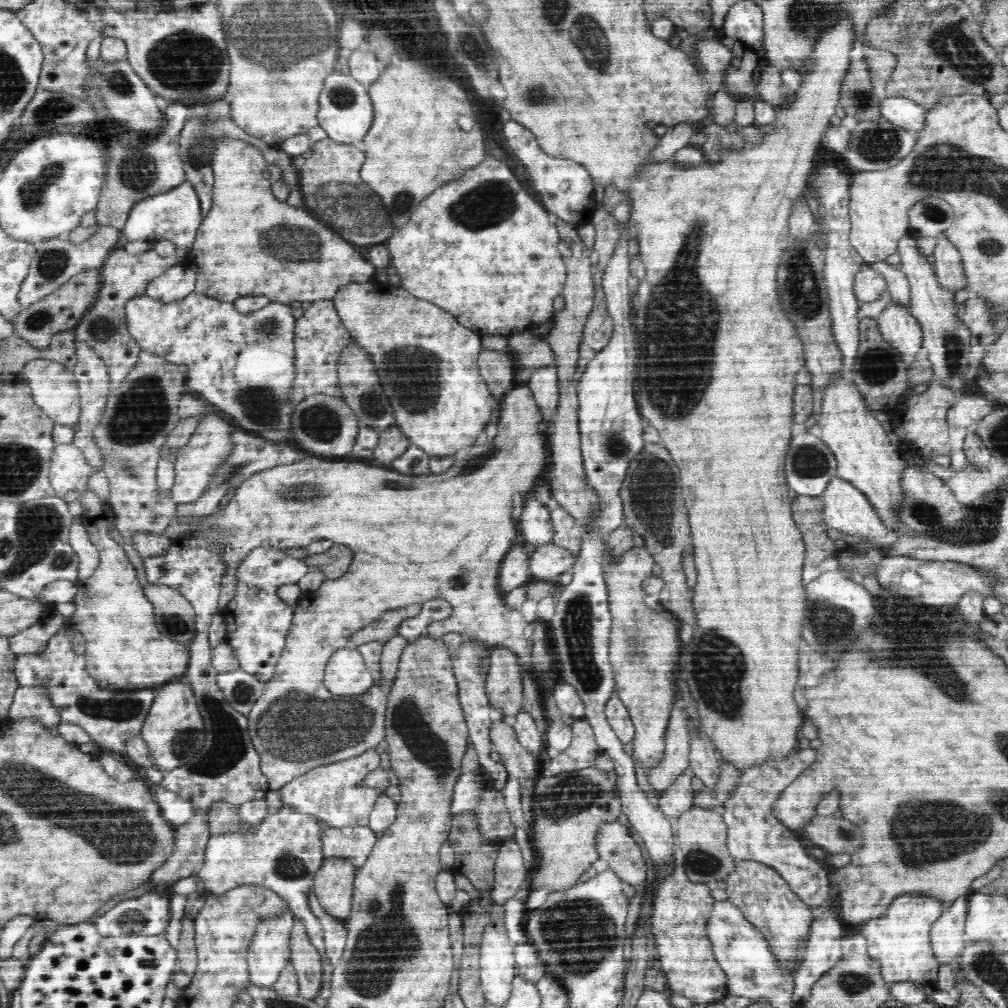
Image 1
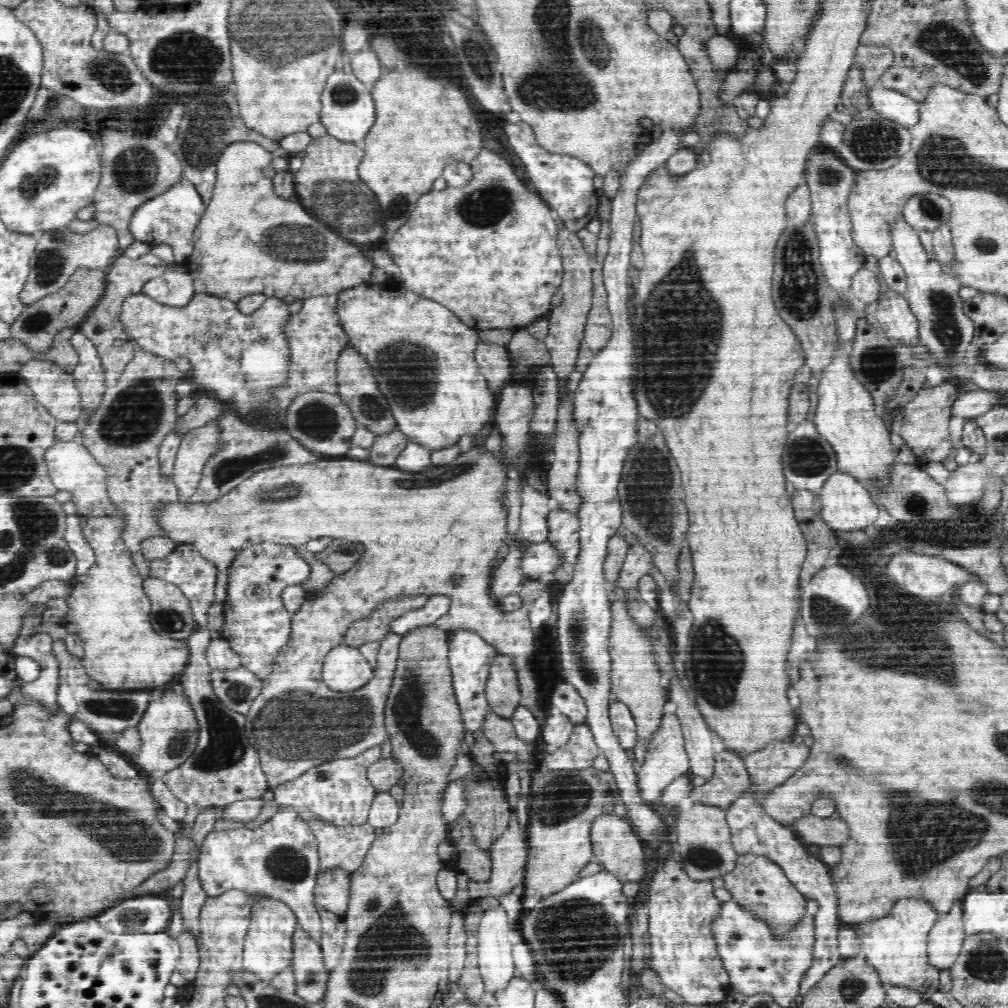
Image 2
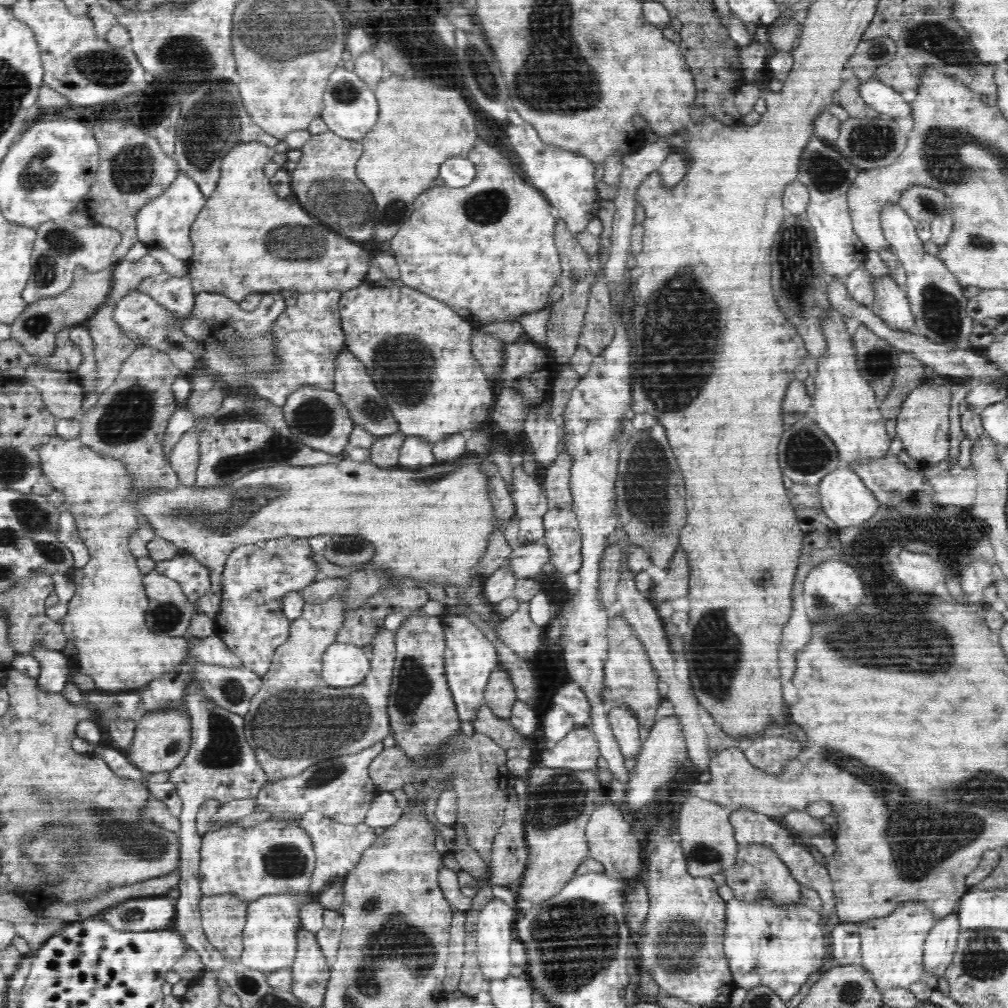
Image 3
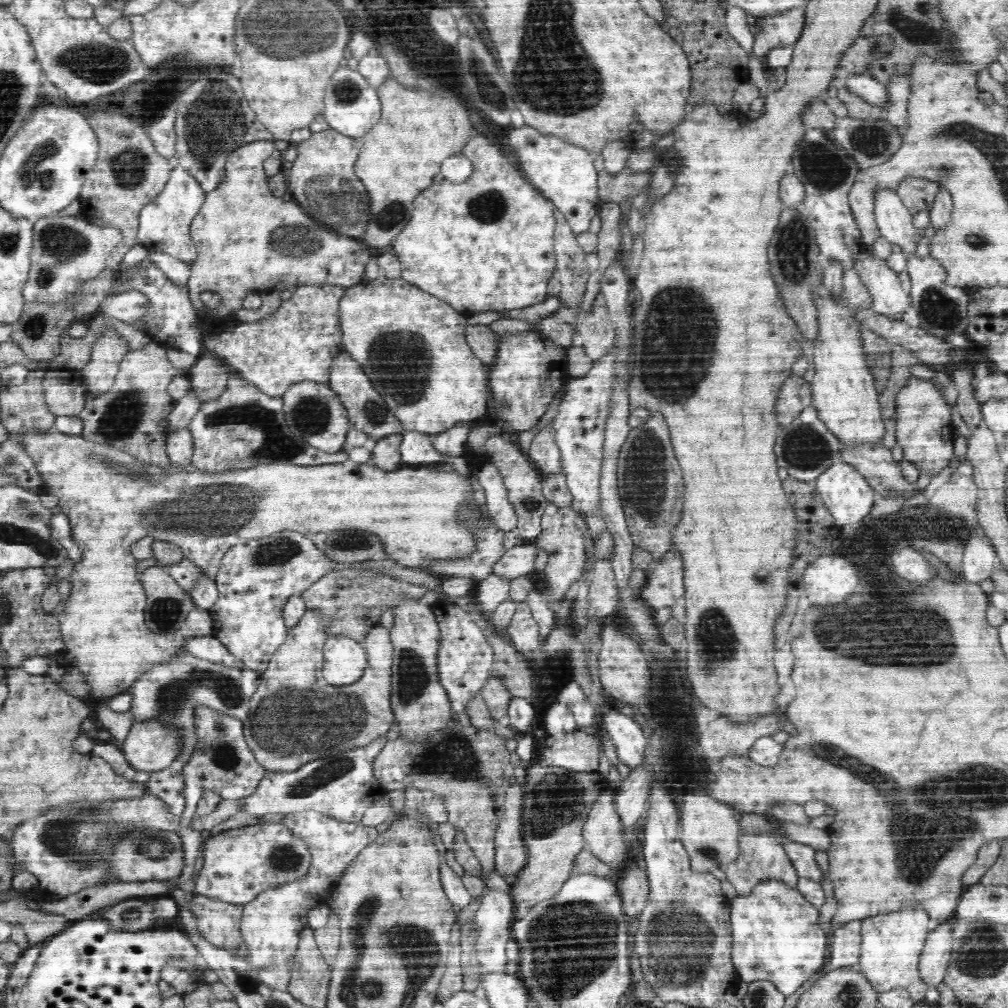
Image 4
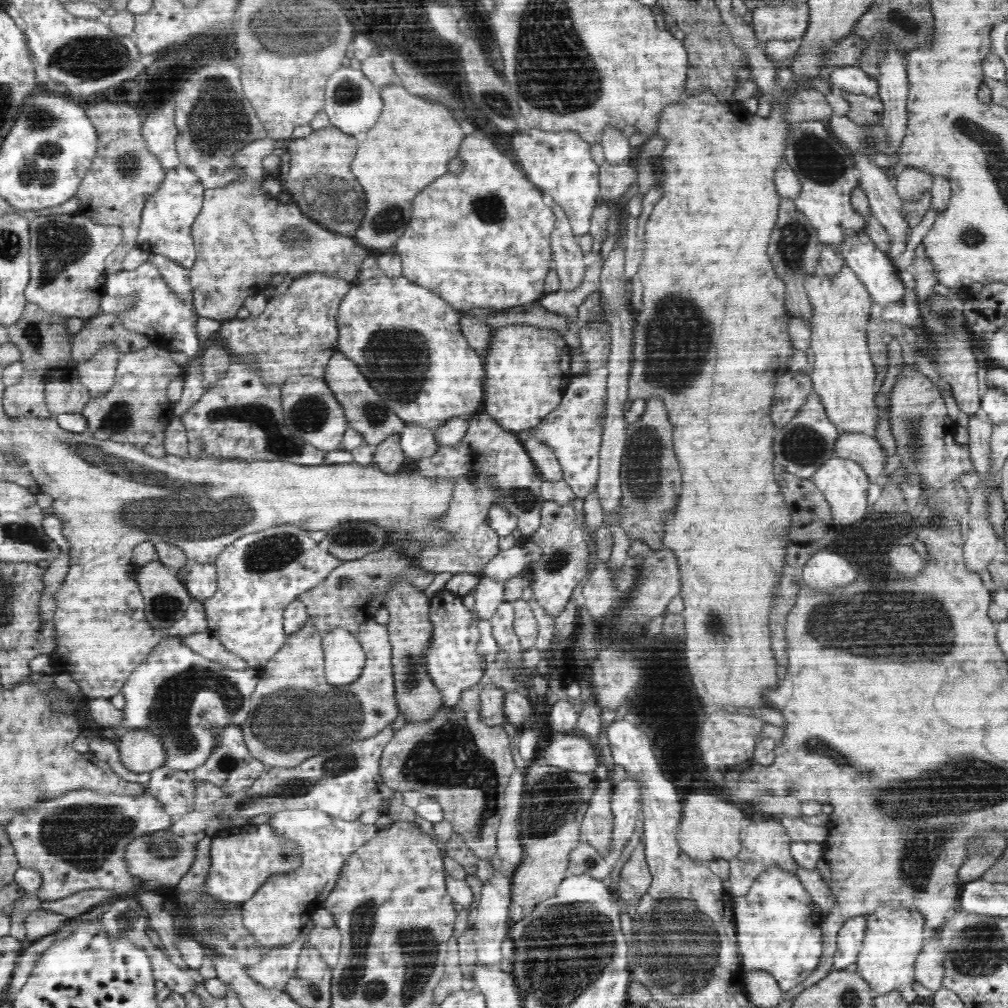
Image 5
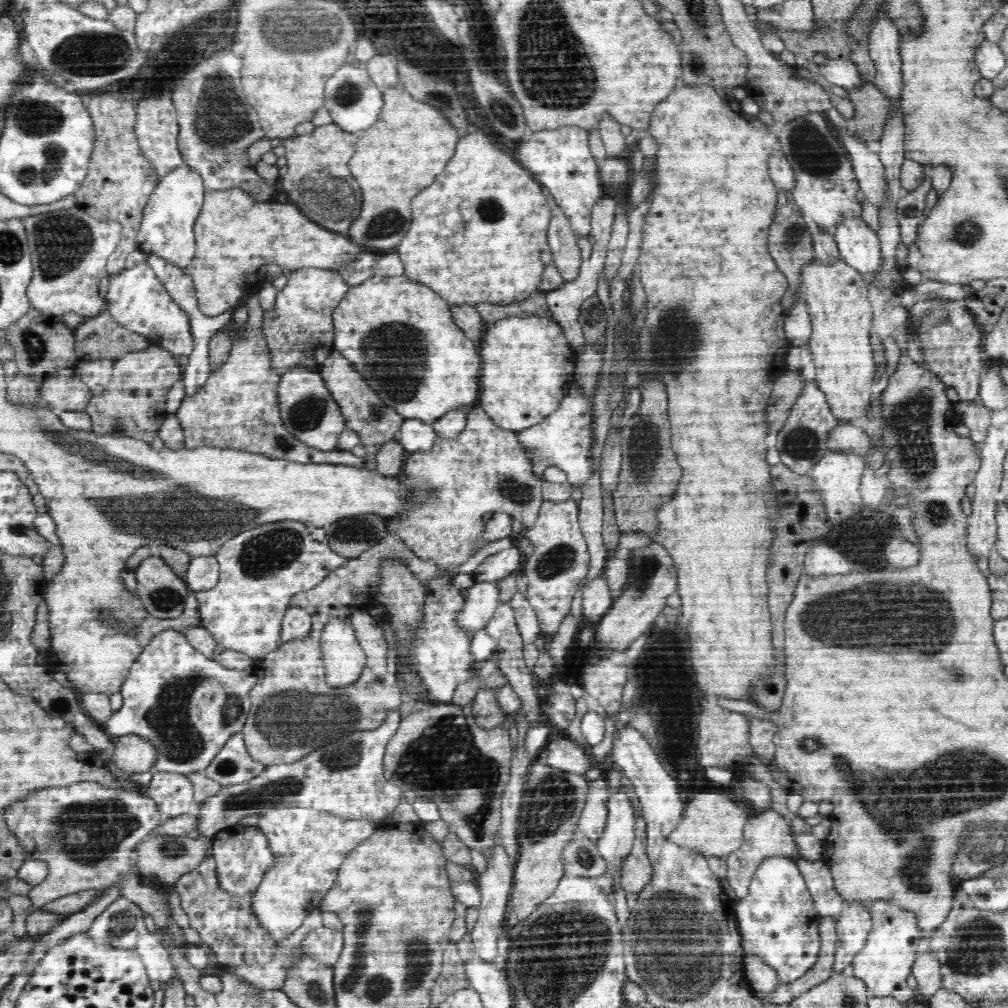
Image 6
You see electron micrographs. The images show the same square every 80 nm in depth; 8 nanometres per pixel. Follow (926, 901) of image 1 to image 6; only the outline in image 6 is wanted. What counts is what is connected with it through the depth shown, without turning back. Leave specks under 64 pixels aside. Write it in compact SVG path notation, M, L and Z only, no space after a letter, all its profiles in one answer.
M874 900L868 909L871 914L872 928L862 950L858 951L858 954L856 954L851 962L853 976L867 986L871 996L892 996L900 1002L908 1002L910 998L916 996L916 991L908 987L908 976L912 974L912 965L923 948L926 935L918 928L914 913L904 910L894 901Z

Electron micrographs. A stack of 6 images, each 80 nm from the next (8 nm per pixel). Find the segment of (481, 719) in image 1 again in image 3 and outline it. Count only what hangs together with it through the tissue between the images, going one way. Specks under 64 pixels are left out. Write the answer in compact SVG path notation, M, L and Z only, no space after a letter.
M447 612L440 617L446 641L443 655L444 673L461 722L474 723L477 711L485 704L484 689L486 688L491 670L498 665L496 647L486 635L466 615Z

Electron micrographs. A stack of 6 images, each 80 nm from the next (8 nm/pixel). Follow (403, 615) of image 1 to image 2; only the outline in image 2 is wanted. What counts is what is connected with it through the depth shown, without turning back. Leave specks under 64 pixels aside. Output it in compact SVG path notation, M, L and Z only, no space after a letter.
M425 594L398 595L395 599L386 599L360 620L347 627L344 642L348 646L362 646L369 642L381 641L386 634L393 632L390 622L410 610L418 610L426 604L428 596Z

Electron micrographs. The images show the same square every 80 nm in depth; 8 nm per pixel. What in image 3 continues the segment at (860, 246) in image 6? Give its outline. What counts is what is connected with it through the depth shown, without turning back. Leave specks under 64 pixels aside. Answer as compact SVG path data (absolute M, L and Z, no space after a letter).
M888 274L879 280L873 276L872 278L875 298L870 306L874 314L892 330L912 332L915 320L911 313L907 292L902 290Z

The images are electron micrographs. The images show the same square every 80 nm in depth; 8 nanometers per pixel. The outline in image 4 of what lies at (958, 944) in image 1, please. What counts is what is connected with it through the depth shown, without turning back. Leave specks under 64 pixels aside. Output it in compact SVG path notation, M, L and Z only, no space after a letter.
M944 921L926 937L920 953L918 971L920 977L930 986L944 983L948 962L951 958L951 924Z

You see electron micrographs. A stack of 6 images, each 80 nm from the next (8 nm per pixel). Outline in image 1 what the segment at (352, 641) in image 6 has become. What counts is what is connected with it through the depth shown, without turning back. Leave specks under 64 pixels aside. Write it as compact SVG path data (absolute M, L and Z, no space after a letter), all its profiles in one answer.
M338 650L326 666L324 684L337 696L365 694L373 686L373 673L356 650Z

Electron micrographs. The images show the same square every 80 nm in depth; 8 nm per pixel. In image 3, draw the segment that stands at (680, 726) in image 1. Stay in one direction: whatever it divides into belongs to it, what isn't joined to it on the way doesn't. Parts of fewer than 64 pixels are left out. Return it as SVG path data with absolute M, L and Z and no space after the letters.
M668 716L668 718L662 718L656 722L654 730L650 730L650 736L641 746L637 758L637 764L634 768L634 772L630 775L630 780L626 784L626 800L624 800L624 812L638 812L642 806L650 804L652 798L656 796L658 788L664 786L666 782L670 782L678 768L684 766L686 762L686 744L684 744L684 736L682 736L682 728L676 720L676 716Z

